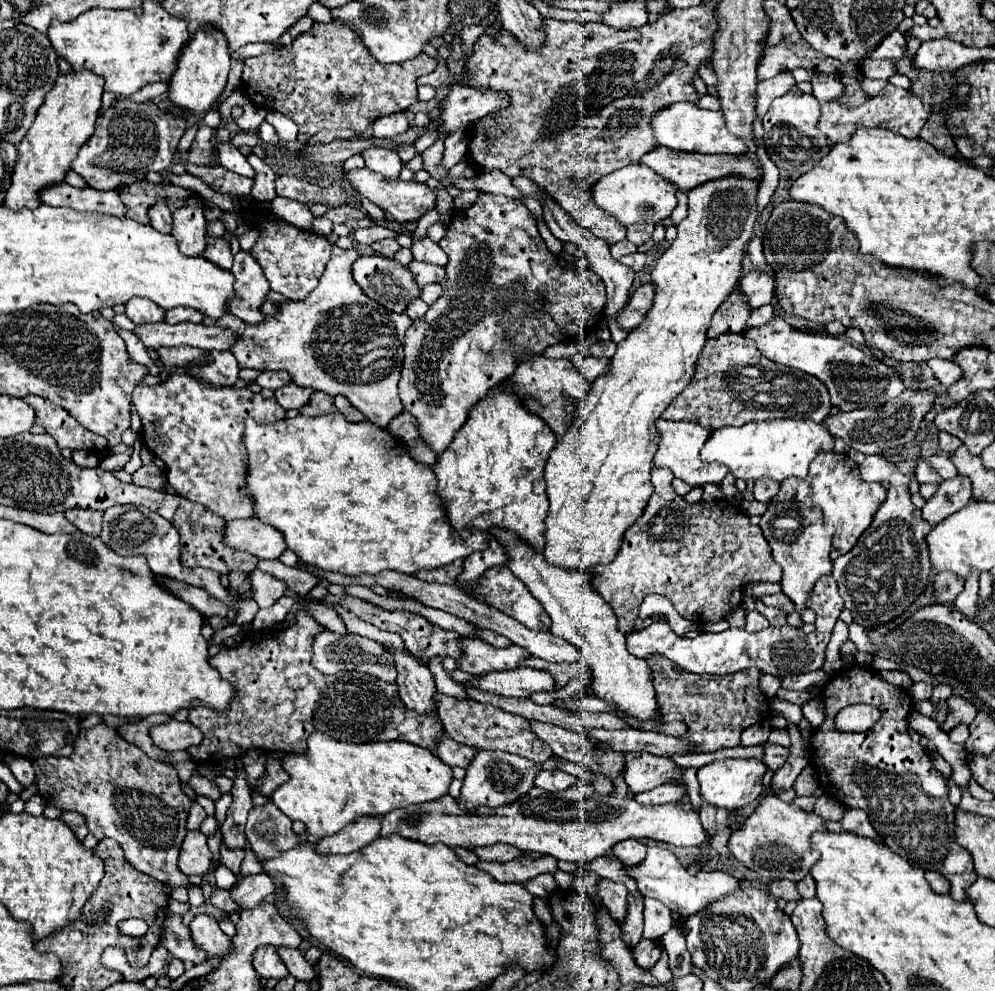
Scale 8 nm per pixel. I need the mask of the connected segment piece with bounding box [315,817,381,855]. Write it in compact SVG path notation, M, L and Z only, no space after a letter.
M361 817L361 821L347 825L341 833L319 839L319 843L315 845L315 851L321 855L355 853L365 845L369 845L369 841L375 841L379 829L381 829L379 817Z

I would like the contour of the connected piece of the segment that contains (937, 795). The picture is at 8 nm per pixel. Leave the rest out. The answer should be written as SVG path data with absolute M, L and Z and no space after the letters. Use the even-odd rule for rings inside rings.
M849 665L829 679L829 683L821 691L821 699L825 703L825 721L815 727L809 745L811 761L819 771L819 781L825 795L833 799L837 797L837 801L841 801L845 807L863 809L869 815L873 829L879 833L883 843L893 849L893 853L905 857L911 863L925 861L929 869L935 869L949 879L953 899L967 899L965 891L977 879L977 873L973 869L973 857L955 841L955 807L949 803L947 797L947 779L935 769L929 753L907 733L907 715L913 707L911 695L905 689L887 683L879 675L873 675L867 667ZM853 703L875 705L881 711L881 719L871 729L861 733L839 731L835 727L835 715L843 707Z

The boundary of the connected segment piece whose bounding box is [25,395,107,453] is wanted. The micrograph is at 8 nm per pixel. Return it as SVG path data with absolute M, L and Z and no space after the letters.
M27 395L25 401L35 409L37 423L47 429L61 449L85 449L91 453L101 453L107 449L107 441L103 437L87 431L63 407L57 407L49 399L41 399L37 395Z

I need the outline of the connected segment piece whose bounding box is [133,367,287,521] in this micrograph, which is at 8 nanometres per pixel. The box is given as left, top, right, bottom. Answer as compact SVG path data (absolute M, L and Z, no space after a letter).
M177 367L159 385L135 387L133 405L143 423L141 435L145 447L163 459L169 485L181 497L205 505L225 521L253 519L253 503L239 493L239 489L245 489L247 473L243 445L245 419L251 417L261 425L287 419L285 409L275 399L265 399L251 389L215 387Z

